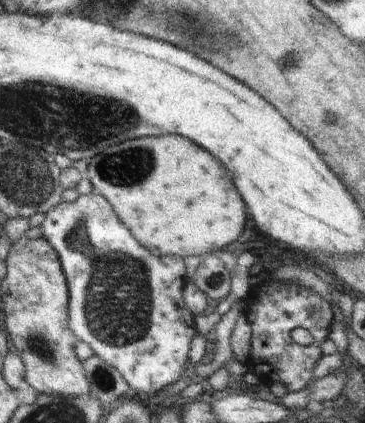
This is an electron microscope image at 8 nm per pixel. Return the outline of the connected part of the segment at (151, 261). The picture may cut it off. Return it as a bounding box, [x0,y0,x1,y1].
[40,191,198,398]

